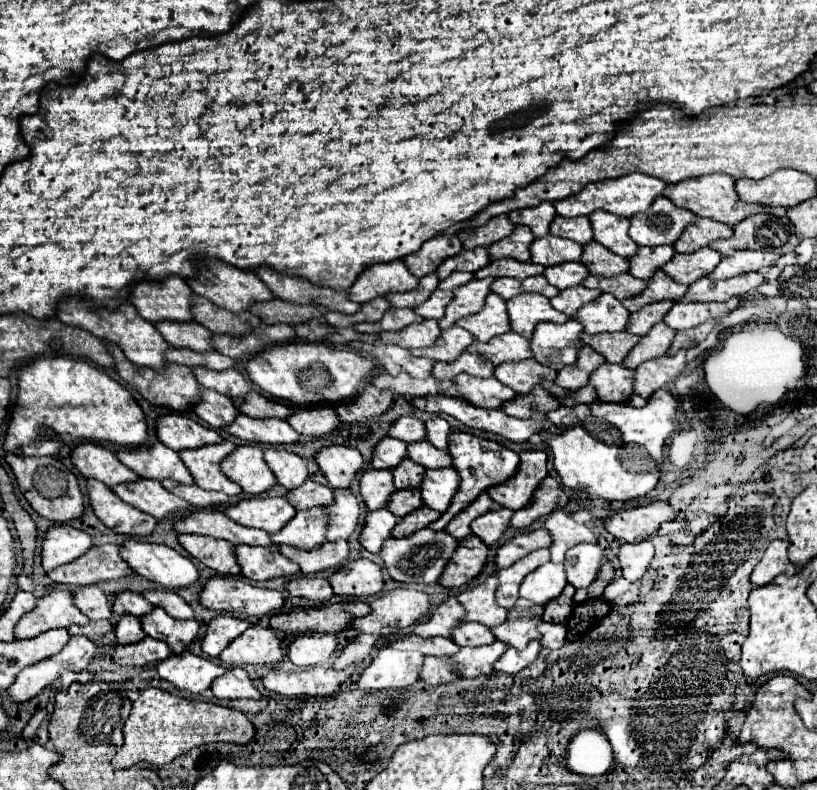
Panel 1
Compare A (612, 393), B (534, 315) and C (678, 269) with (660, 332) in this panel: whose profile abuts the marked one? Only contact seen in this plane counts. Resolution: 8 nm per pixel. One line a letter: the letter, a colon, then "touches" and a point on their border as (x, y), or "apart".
A: touches (628, 367)
B: apart
C: apart

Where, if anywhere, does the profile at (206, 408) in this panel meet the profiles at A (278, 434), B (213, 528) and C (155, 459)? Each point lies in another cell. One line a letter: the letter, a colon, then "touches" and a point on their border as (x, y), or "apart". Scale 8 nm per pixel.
A: touches (232, 422)
B: apart
C: apart

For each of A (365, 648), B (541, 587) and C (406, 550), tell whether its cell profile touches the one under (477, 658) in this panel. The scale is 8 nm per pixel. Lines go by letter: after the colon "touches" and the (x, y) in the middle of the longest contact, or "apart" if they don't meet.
A: apart
B: apart
C: apart

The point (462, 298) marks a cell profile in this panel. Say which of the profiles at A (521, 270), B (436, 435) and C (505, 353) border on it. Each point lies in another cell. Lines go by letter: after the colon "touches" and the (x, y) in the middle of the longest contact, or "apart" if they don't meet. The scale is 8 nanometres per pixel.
A: touches (485, 278)
B: apart
C: apart

